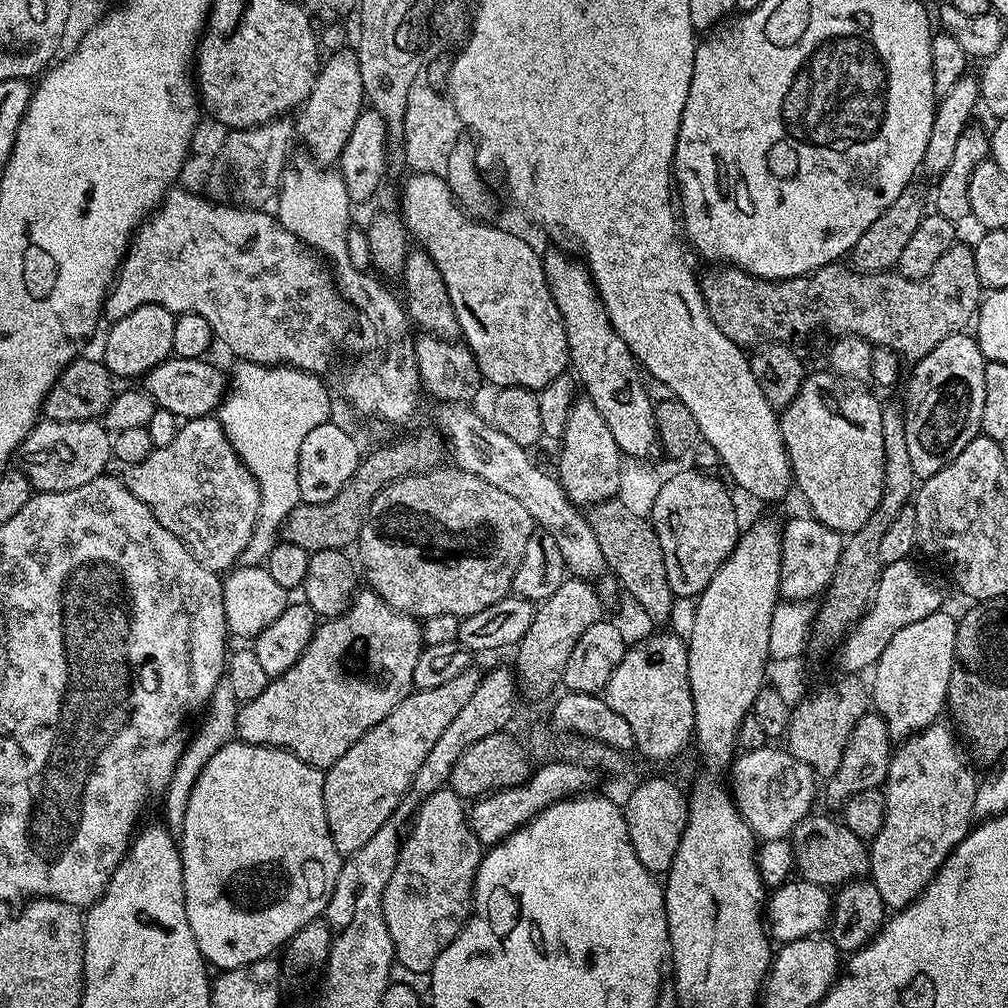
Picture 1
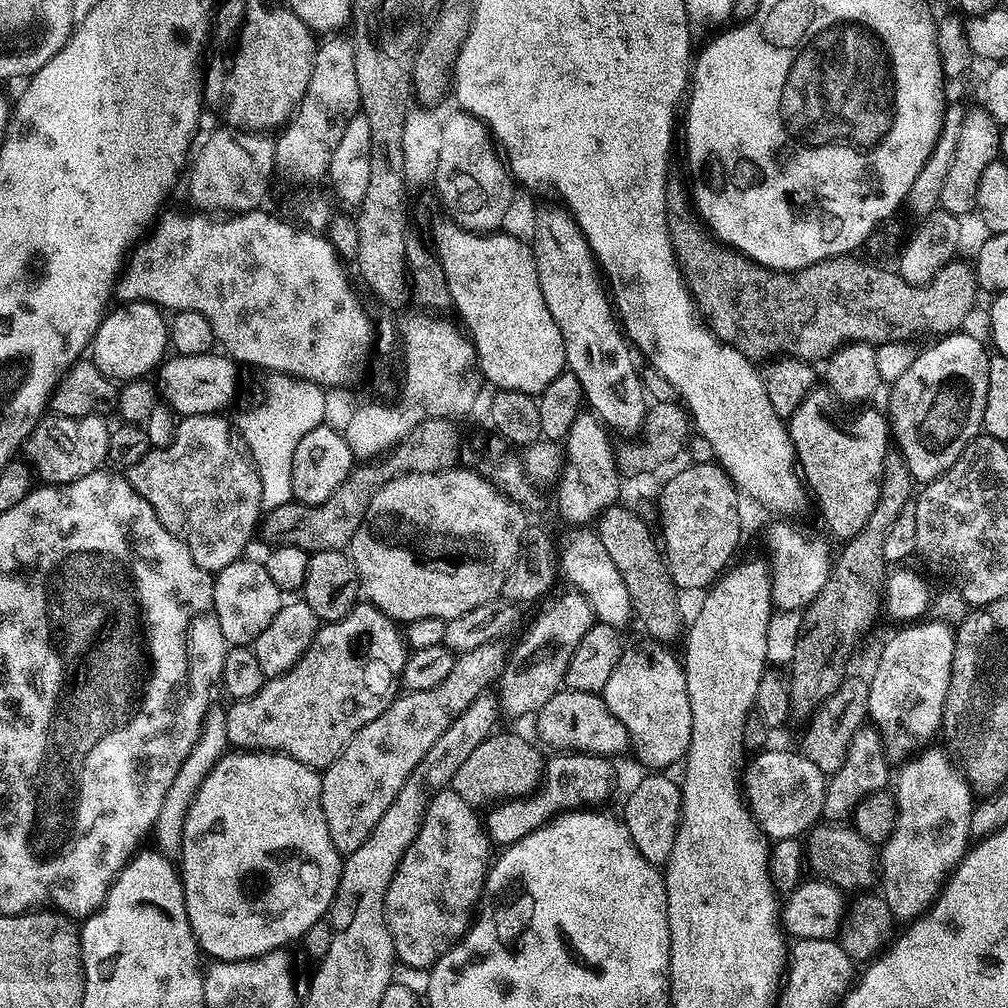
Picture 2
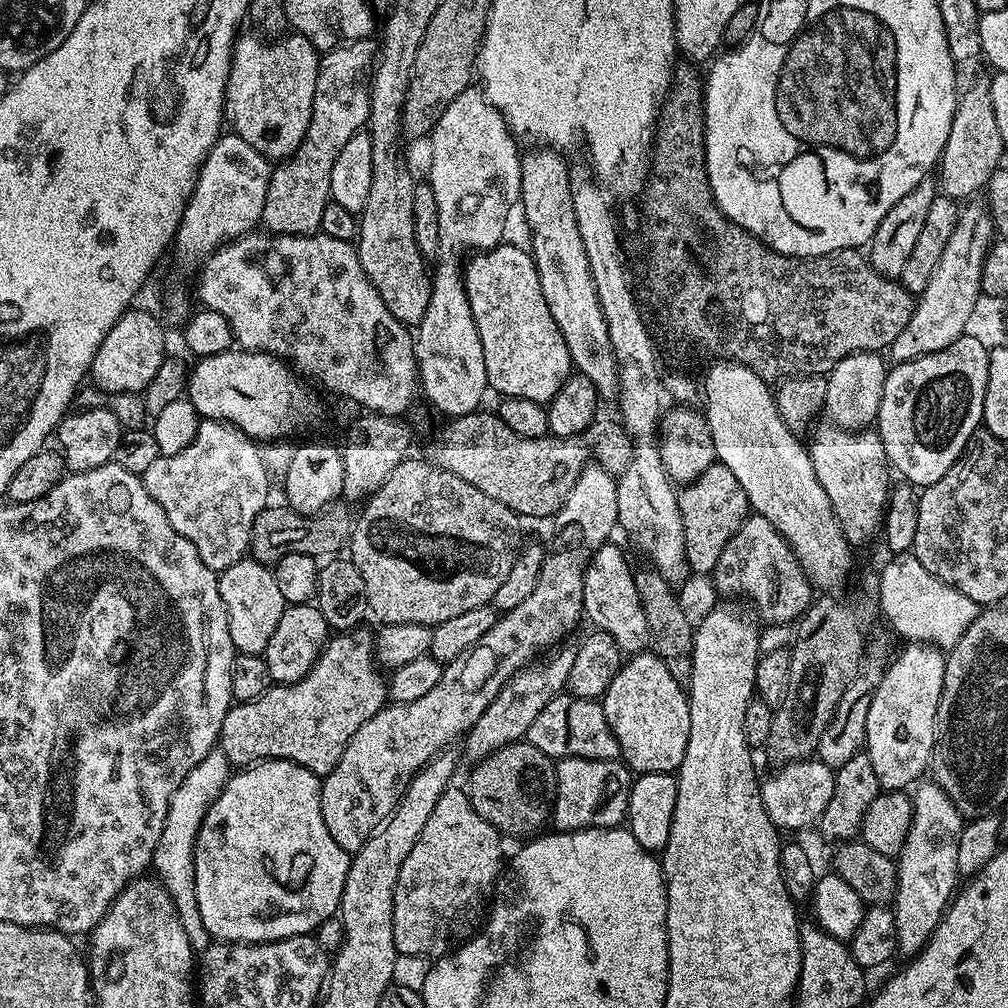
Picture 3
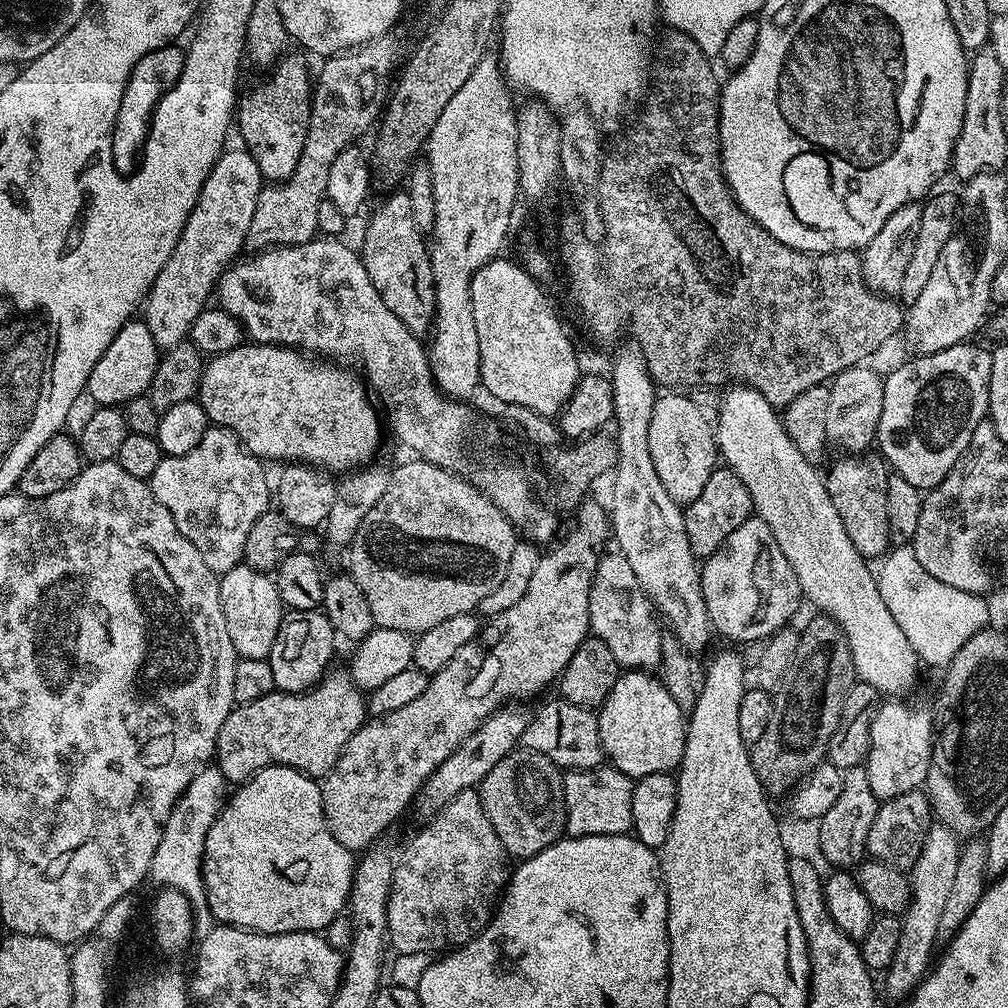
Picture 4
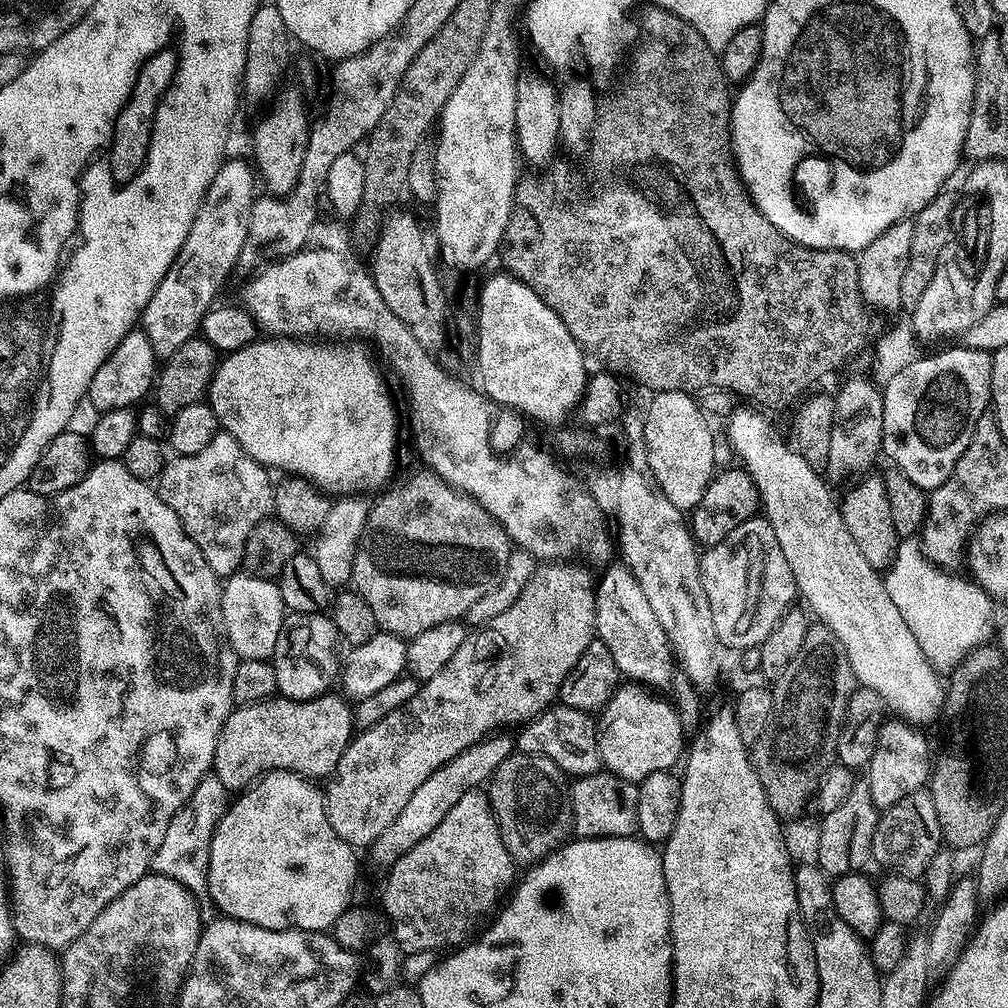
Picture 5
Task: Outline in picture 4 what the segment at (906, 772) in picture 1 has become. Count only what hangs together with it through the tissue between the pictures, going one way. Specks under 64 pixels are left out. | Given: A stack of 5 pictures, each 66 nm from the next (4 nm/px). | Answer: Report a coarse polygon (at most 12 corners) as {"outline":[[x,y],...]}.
{"outline":[[929,827],[910,869],[898,950],[883,973],[892,1000],[930,971],[961,841]]}

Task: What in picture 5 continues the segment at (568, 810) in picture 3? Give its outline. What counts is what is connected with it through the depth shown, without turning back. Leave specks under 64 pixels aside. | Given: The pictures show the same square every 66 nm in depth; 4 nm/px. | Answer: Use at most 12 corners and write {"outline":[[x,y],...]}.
{"outline":[[601,770],[571,781],[581,840],[635,837],[639,787]]}

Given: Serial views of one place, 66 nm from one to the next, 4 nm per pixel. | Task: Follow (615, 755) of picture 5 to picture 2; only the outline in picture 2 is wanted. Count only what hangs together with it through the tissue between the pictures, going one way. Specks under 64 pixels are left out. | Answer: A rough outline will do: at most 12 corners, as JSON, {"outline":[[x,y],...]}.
{"outline":[[655,642],[625,647],[610,714],[648,770],[687,757],[683,663]]}

